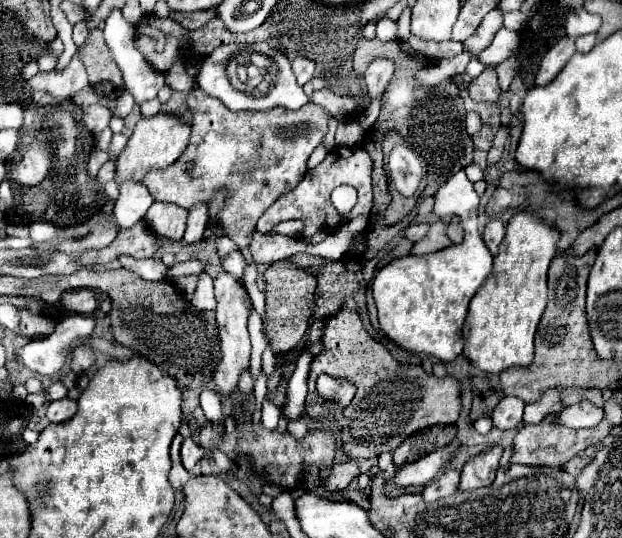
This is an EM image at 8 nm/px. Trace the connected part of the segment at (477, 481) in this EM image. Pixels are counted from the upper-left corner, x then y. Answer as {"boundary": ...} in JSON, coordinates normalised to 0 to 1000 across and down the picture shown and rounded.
{"boundary":[[[802,827],[767,842],[764,849],[757,849],[748,868],[741,872],[741,898],[738,909],[741,913],[760,913],[770,905],[783,905],[793,898],[793,887],[799,879],[802,868],[802,853],[805,853],[809,835]]]}

